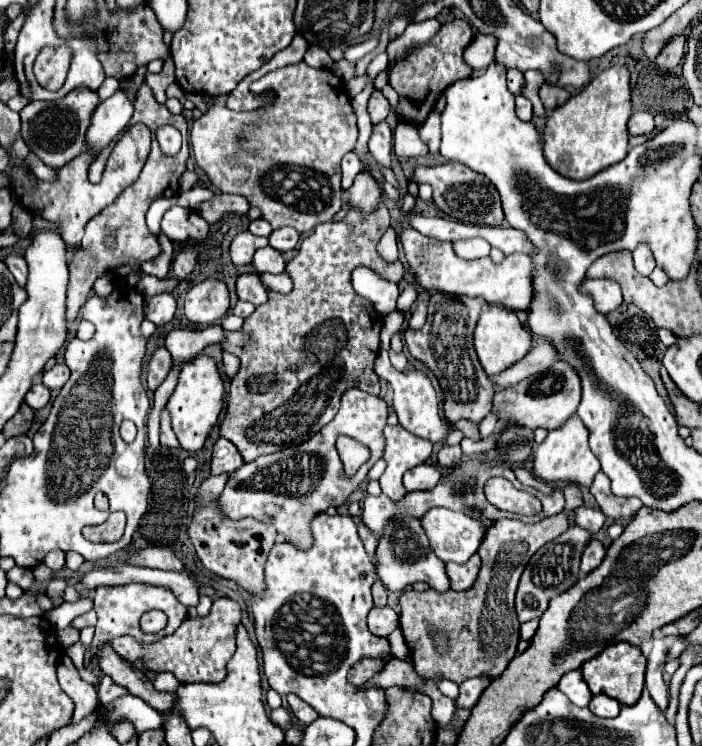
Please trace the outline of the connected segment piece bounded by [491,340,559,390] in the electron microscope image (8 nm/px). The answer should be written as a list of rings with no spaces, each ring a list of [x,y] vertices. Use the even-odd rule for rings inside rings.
[[[537,340],[533,350],[525,356],[525,360],[519,360],[519,364],[515,364],[513,368],[507,368],[505,372],[493,376],[491,380],[497,384],[497,388],[505,388],[505,386],[513,386],[517,382],[521,382],[523,378],[537,374],[541,370],[545,370],[549,364],[557,362],[557,350],[553,348],[553,344],[549,344],[549,340]]]

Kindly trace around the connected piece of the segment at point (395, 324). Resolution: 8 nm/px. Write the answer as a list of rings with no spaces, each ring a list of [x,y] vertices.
[[[395,310],[393,314],[389,314],[383,318],[383,328],[381,328],[381,350],[391,350],[391,338],[393,334],[397,334],[405,322],[407,314],[401,310]]]

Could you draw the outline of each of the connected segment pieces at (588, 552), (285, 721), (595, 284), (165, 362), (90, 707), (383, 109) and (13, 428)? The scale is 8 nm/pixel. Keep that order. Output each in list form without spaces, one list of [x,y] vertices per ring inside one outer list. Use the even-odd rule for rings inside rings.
[[[595,538],[589,540],[587,546],[585,546],[585,550],[583,550],[583,556],[581,556],[581,570],[585,574],[589,574],[591,570],[595,570],[601,564],[603,556],[605,556],[603,544],[599,540],[595,540]]]
[[[287,708],[273,710],[273,712],[271,712],[271,722],[277,724],[277,726],[281,726],[283,730],[289,728],[289,726],[291,726],[291,714],[289,714],[289,710],[287,710]]]
[[[583,280],[581,292],[585,292],[593,300],[593,306],[601,314],[609,314],[617,310],[623,302],[621,288],[613,280]]]
[[[157,348],[149,360],[149,366],[147,366],[147,384],[149,388],[157,388],[165,376],[169,374],[169,368],[171,368],[171,356],[169,356],[169,350],[167,348]]]
[[[67,654],[61,656],[61,662],[57,666],[57,676],[59,676],[59,684],[61,684],[63,692],[69,694],[75,702],[75,712],[73,712],[71,724],[79,724],[83,718],[87,718],[89,714],[93,714],[97,710],[95,686],[81,678],[79,670],[75,668],[75,664],[71,662],[71,658]]]
[[[375,90],[375,92],[371,94],[371,98],[369,98],[369,106],[367,106],[367,110],[369,110],[371,122],[377,124],[377,122],[383,122],[383,120],[387,118],[391,106],[389,106],[387,98],[385,98],[379,90]]]
[[[21,404],[21,408],[17,410],[17,416],[7,420],[7,424],[3,428],[3,436],[5,438],[13,438],[13,436],[27,434],[31,422],[33,422],[33,410],[27,404]]]

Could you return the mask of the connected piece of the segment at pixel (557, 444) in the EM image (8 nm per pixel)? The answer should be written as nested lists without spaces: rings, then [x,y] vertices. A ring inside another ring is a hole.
[[[577,416],[567,420],[559,430],[549,432],[533,454],[533,476],[543,482],[553,482],[553,484],[565,482],[565,484],[577,484],[579,488],[591,488],[593,478],[601,470],[601,466],[597,456],[591,452],[587,444],[587,436],[589,432]]]

